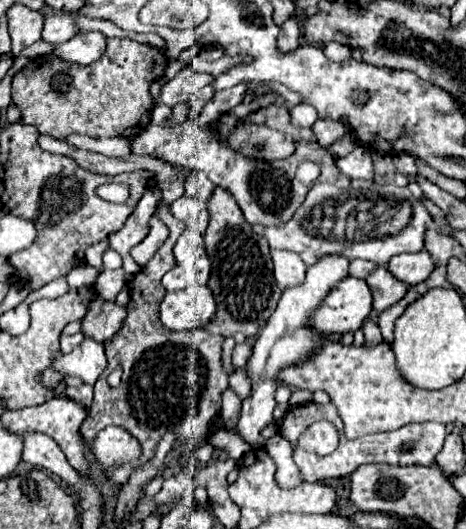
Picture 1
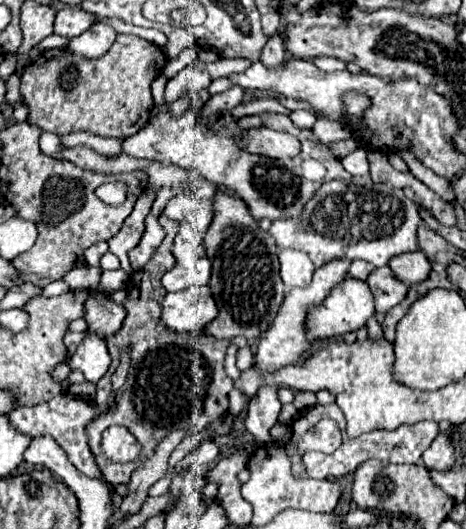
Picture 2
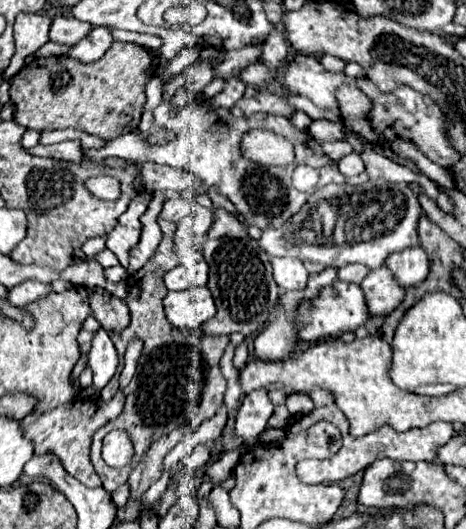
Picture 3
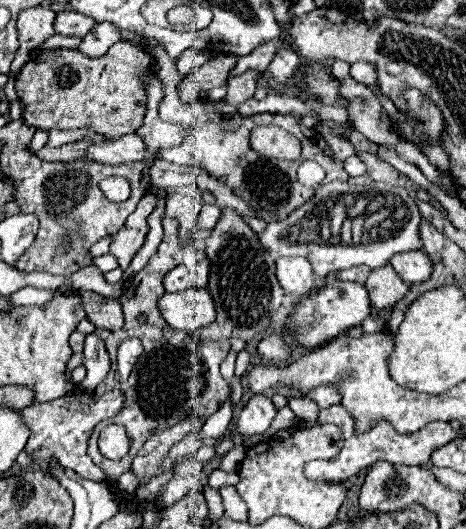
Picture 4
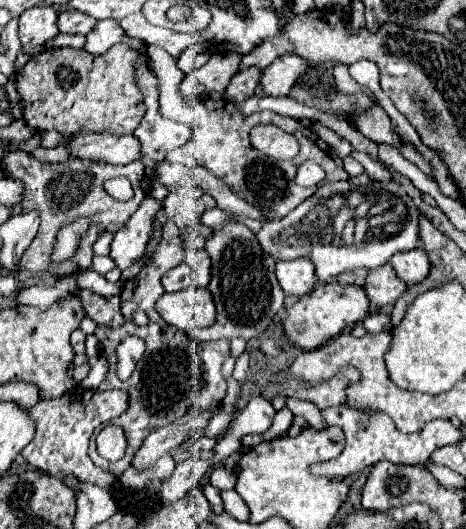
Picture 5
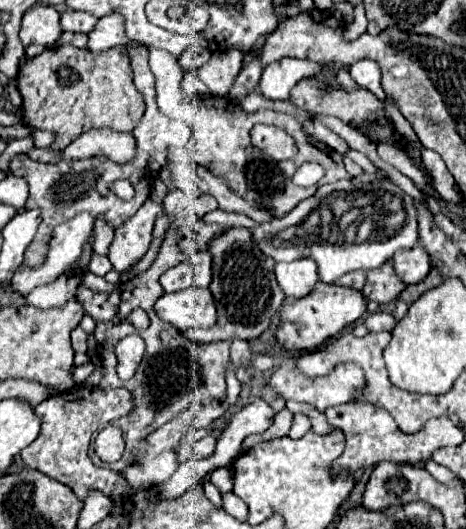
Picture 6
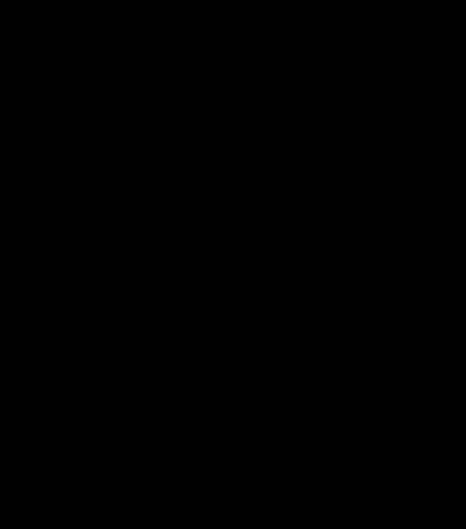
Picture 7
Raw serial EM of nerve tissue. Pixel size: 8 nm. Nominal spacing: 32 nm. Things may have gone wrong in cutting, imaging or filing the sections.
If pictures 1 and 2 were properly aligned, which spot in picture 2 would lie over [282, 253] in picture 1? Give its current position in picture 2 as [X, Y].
[291, 251]

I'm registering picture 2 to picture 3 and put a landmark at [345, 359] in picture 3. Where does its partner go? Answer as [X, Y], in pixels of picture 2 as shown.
[348, 357]

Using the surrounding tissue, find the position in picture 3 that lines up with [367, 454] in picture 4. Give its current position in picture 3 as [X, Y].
[369, 452]

